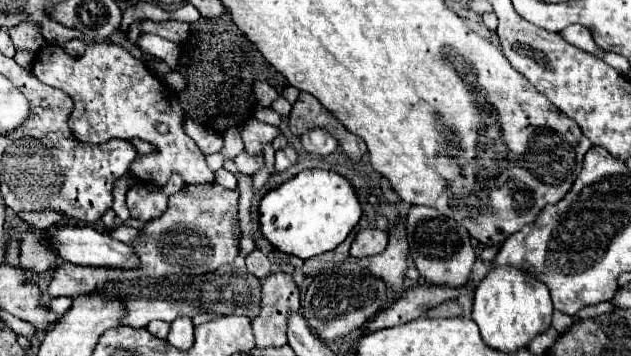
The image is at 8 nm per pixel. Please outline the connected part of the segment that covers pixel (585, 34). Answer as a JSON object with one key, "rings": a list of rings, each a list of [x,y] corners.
{"rings":[[[581,25],[565,27],[565,29],[563,29],[563,35],[565,35],[565,39],[567,39],[569,43],[573,43],[573,45],[577,45],[577,47],[581,47],[581,49],[585,49],[585,51],[597,55],[597,57],[603,57],[603,55],[607,53],[607,51],[599,49],[599,45],[593,43],[595,39],[593,39],[591,31],[585,29],[585,27],[581,27]]]}

